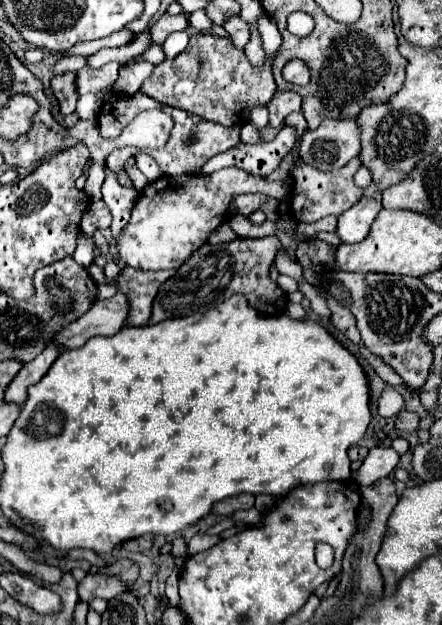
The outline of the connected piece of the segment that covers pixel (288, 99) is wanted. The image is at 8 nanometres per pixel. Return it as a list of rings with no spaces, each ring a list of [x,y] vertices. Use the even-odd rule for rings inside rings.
[[[275,92],[273,100],[267,104],[267,108],[269,108],[271,126],[281,128],[285,116],[301,110],[301,96],[295,96],[295,92]]]

